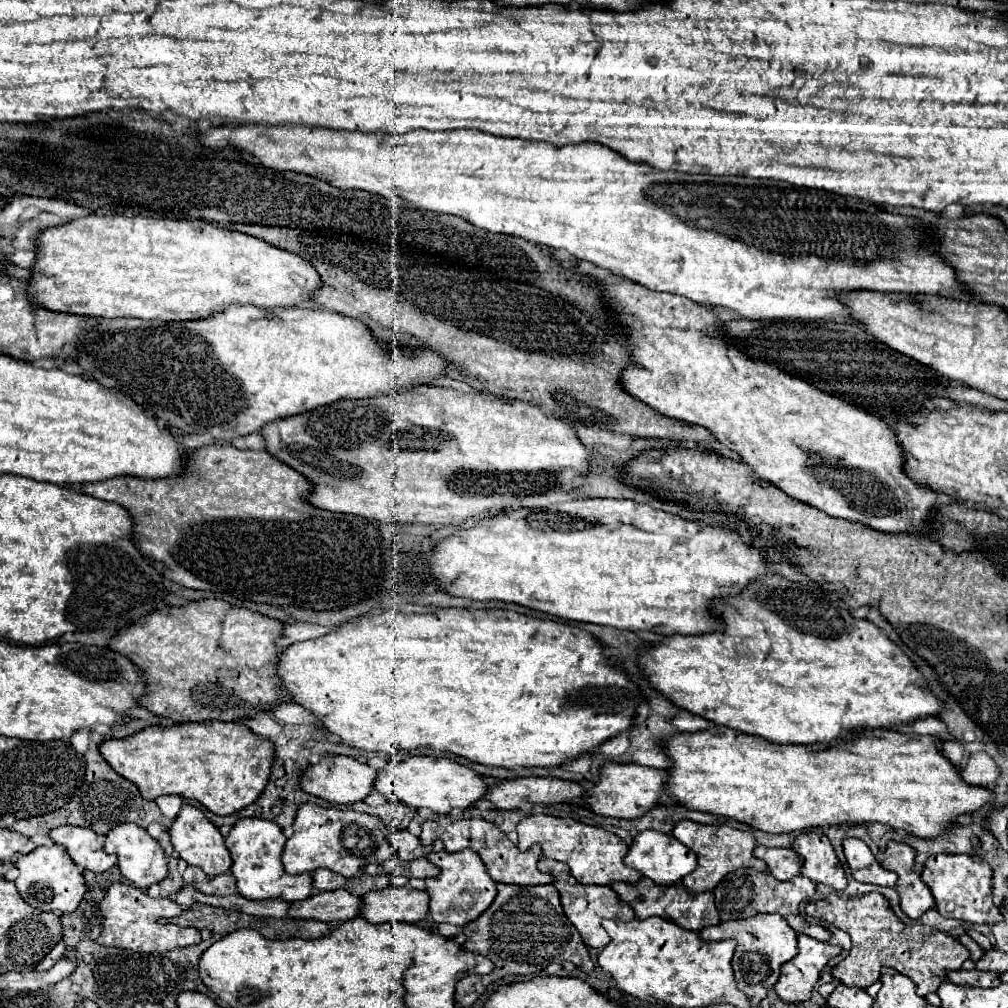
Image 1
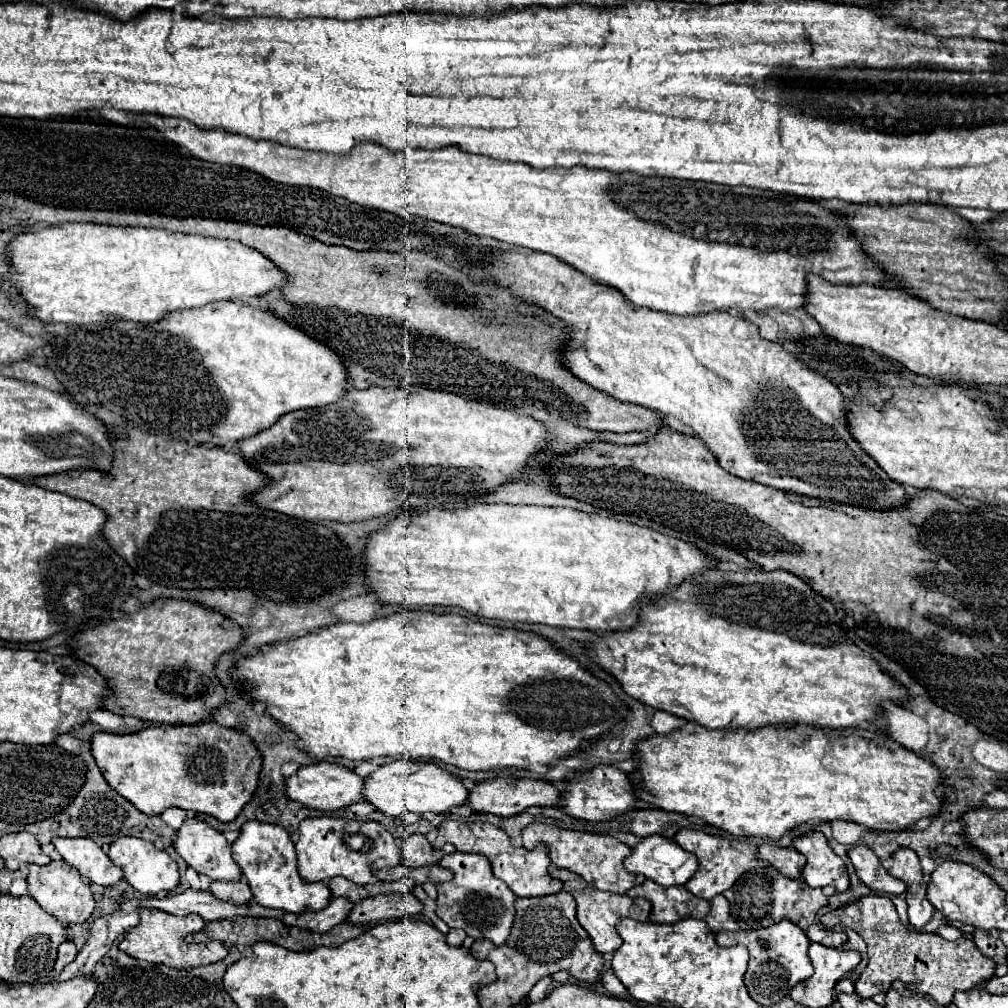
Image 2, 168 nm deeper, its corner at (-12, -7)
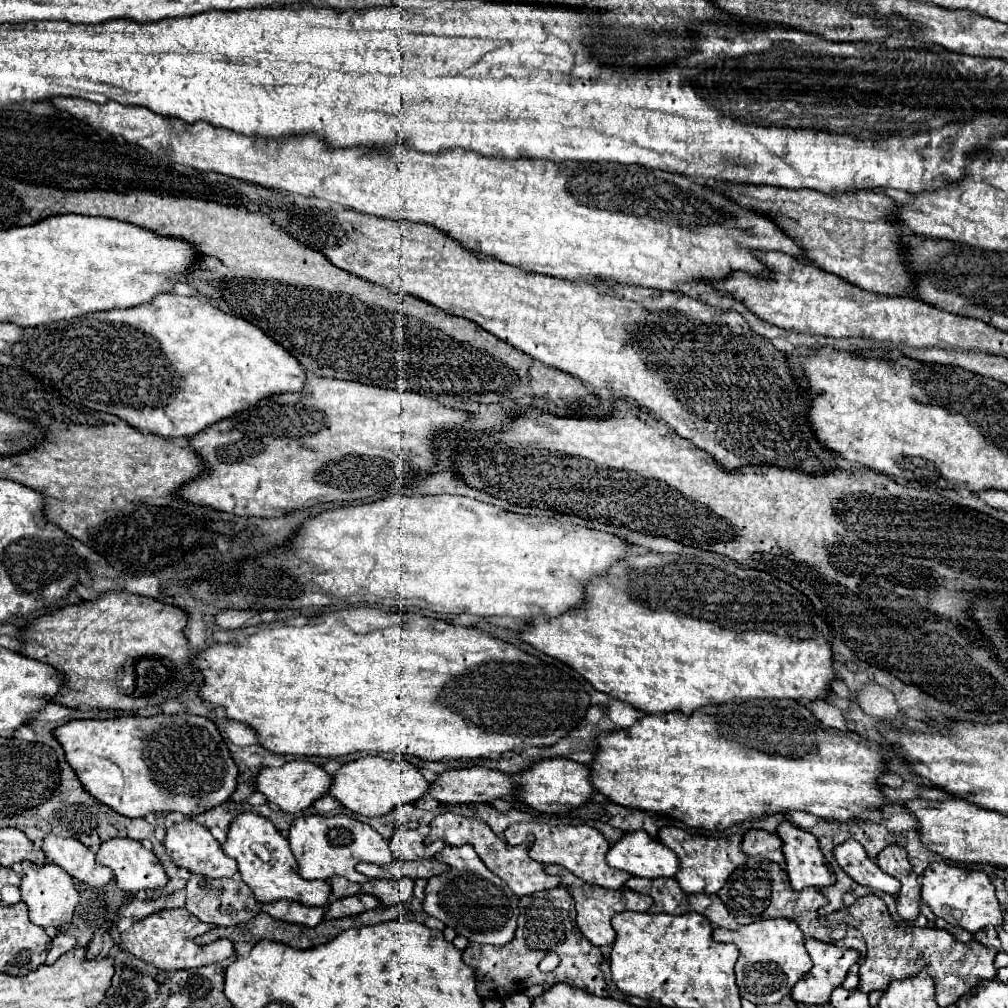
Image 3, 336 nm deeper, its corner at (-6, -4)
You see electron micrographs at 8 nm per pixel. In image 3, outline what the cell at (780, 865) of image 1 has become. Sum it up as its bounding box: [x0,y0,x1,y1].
[741,830,785,866]

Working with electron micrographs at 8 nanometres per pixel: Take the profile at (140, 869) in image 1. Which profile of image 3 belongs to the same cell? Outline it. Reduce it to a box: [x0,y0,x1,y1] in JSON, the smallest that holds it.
[97,838,167,892]

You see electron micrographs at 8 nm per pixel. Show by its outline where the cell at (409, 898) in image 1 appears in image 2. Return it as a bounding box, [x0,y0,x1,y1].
[349,893,423,925]

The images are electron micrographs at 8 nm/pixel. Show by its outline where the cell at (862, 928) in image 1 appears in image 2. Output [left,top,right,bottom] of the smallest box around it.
[831,895,995,1005]

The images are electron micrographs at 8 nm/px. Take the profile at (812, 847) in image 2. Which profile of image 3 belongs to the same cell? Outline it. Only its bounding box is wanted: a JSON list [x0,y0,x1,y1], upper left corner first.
[777,820,833,890]

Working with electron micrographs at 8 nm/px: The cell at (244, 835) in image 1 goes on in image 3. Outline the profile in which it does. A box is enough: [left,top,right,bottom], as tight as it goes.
[223,812,331,906]

